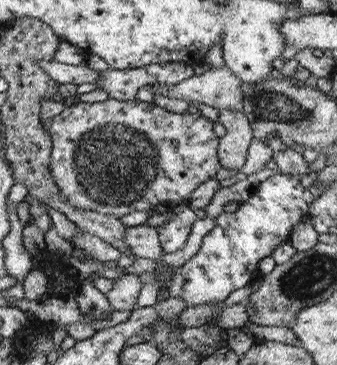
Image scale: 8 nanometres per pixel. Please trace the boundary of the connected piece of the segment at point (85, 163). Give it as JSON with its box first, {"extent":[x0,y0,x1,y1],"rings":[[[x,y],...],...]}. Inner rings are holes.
{"extent":[48,98,221,217],"rings":[[[109,98],[102,102],[83,102],[74,103],[66,107],[60,114],[54,116],[48,126],[50,140],[52,141],[51,150],[51,167],[50,172],[56,187],[59,189],[61,196],[74,207],[84,211],[96,211],[102,214],[114,215],[121,217],[134,213],[135,211],[147,212],[157,205],[177,204],[182,205],[186,202],[190,194],[211,179],[215,179],[217,172],[221,169],[218,159],[219,137],[214,133],[213,122],[207,119],[199,112],[197,113],[175,113],[168,111],[155,103],[148,103],[139,100],[119,101],[115,98]]]}

